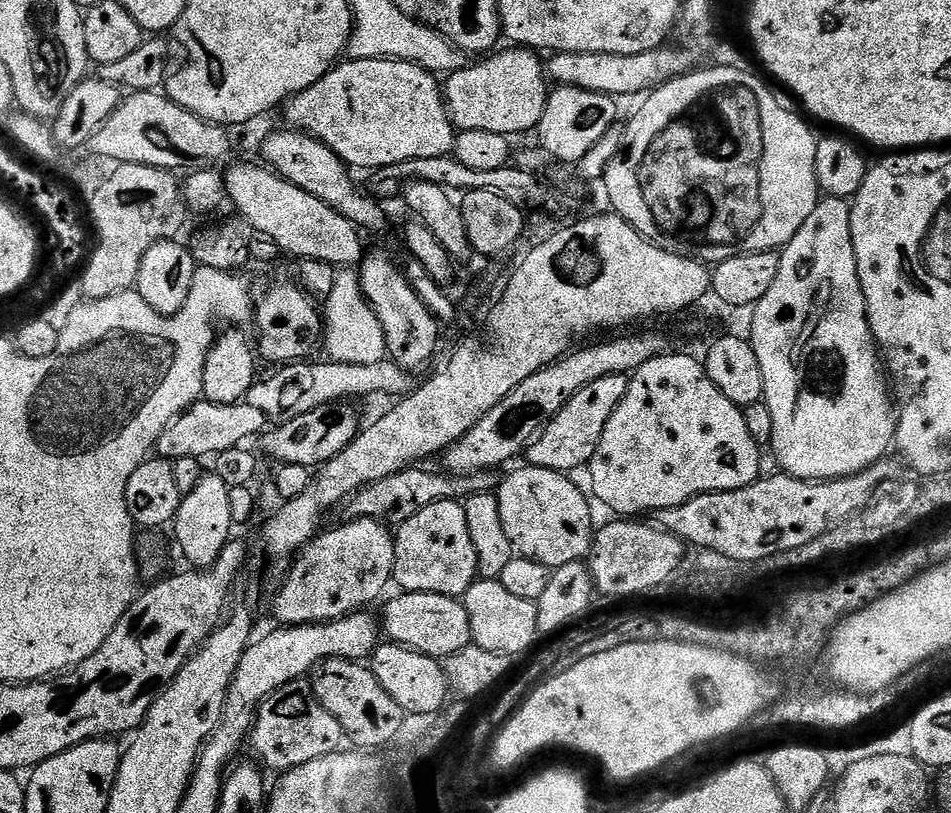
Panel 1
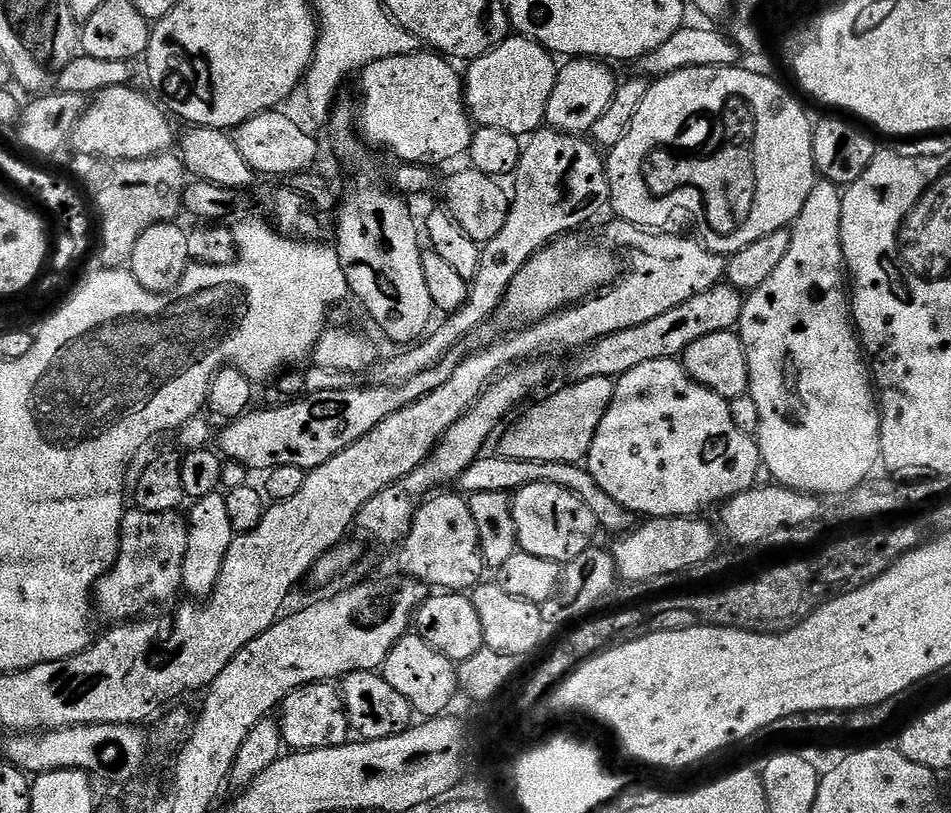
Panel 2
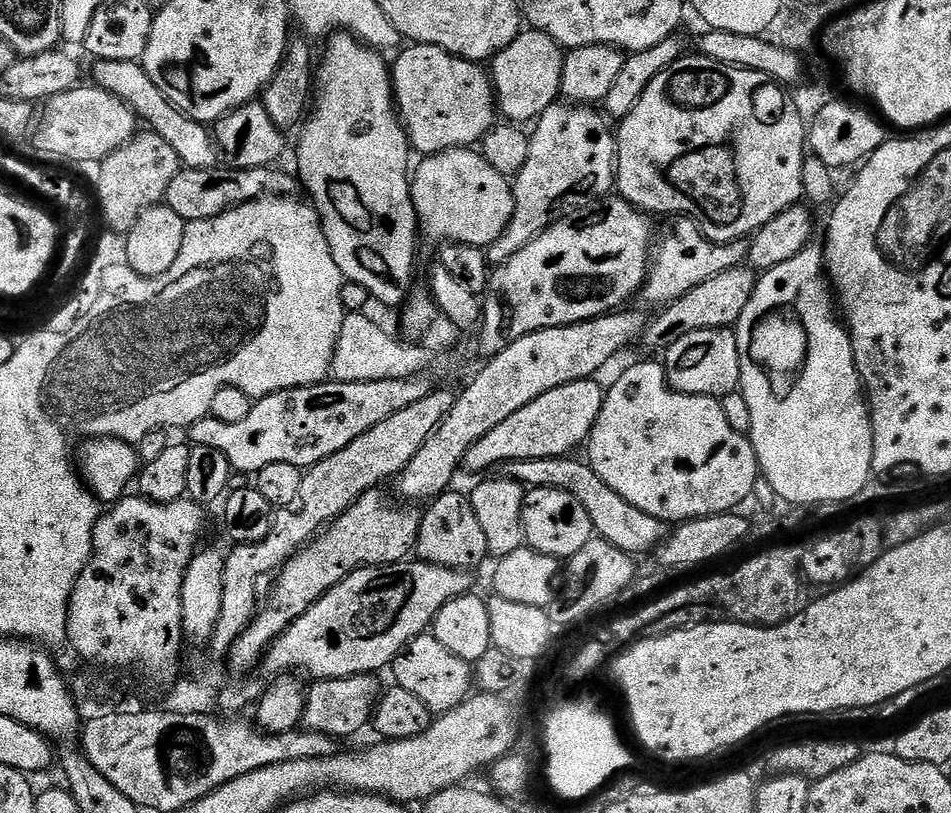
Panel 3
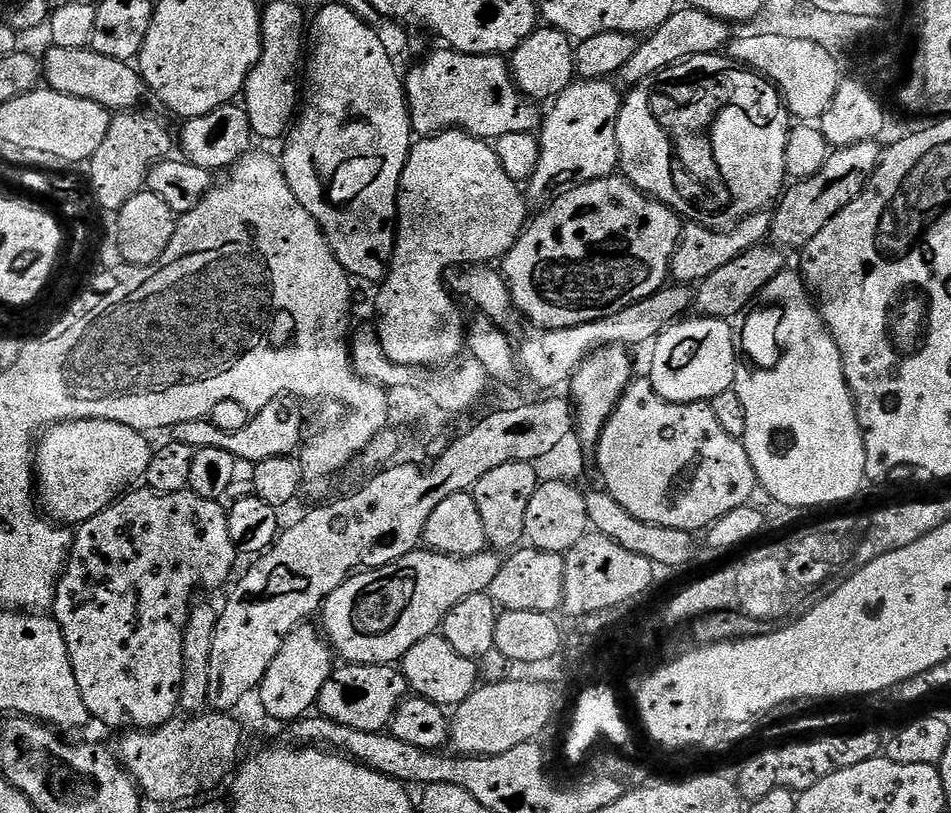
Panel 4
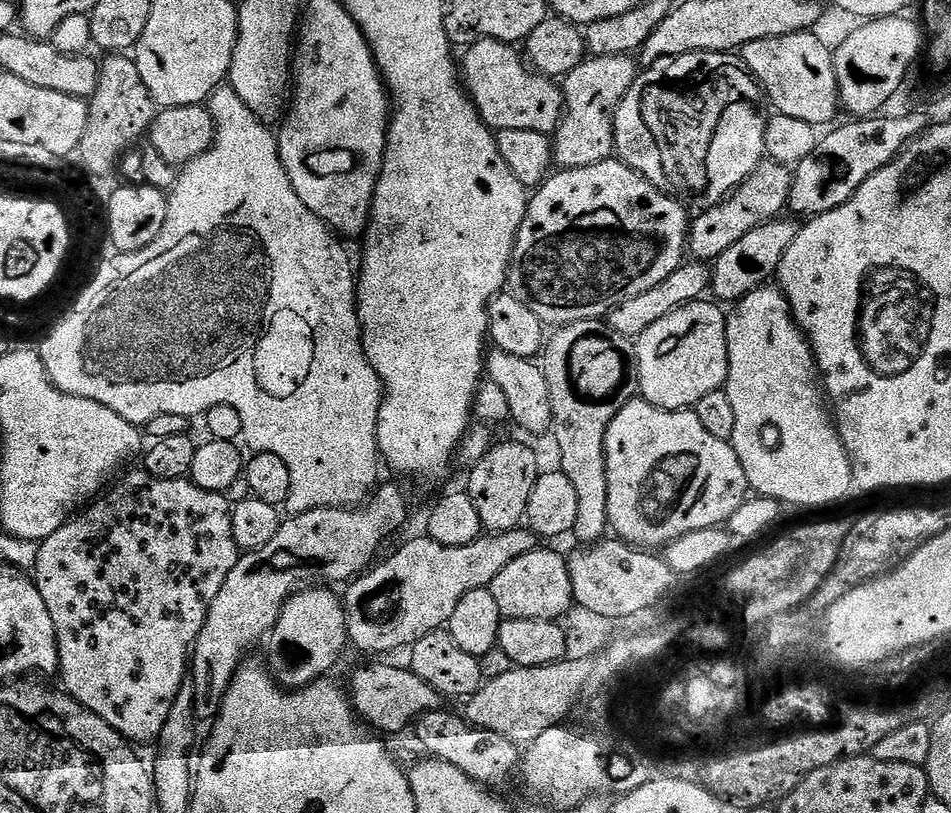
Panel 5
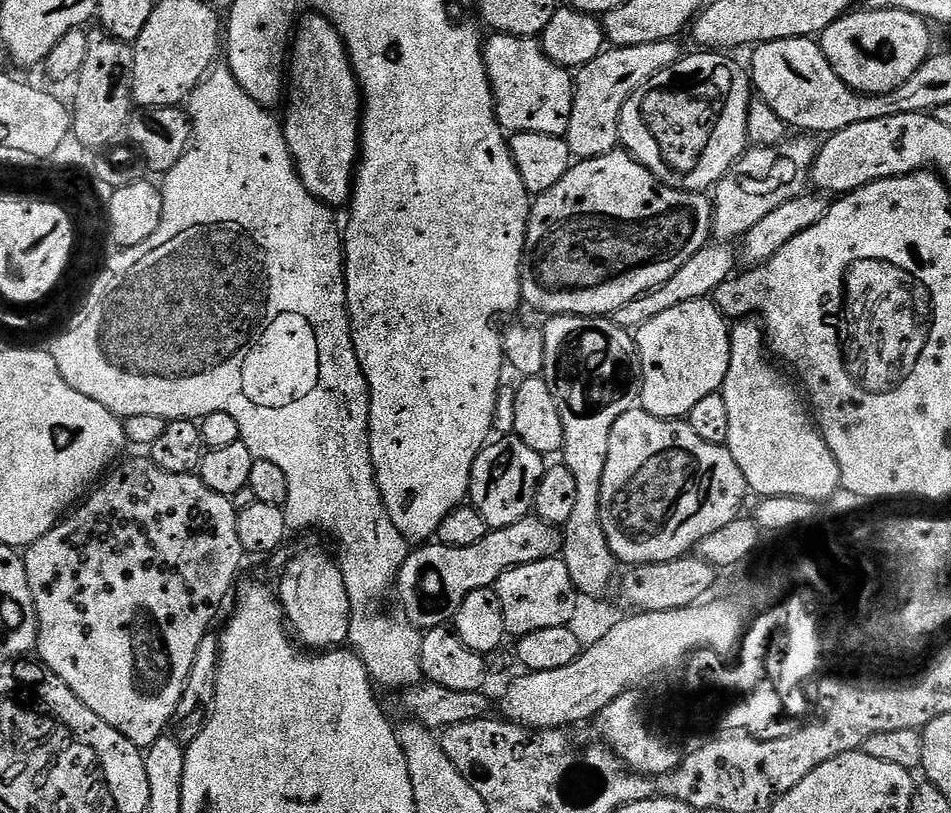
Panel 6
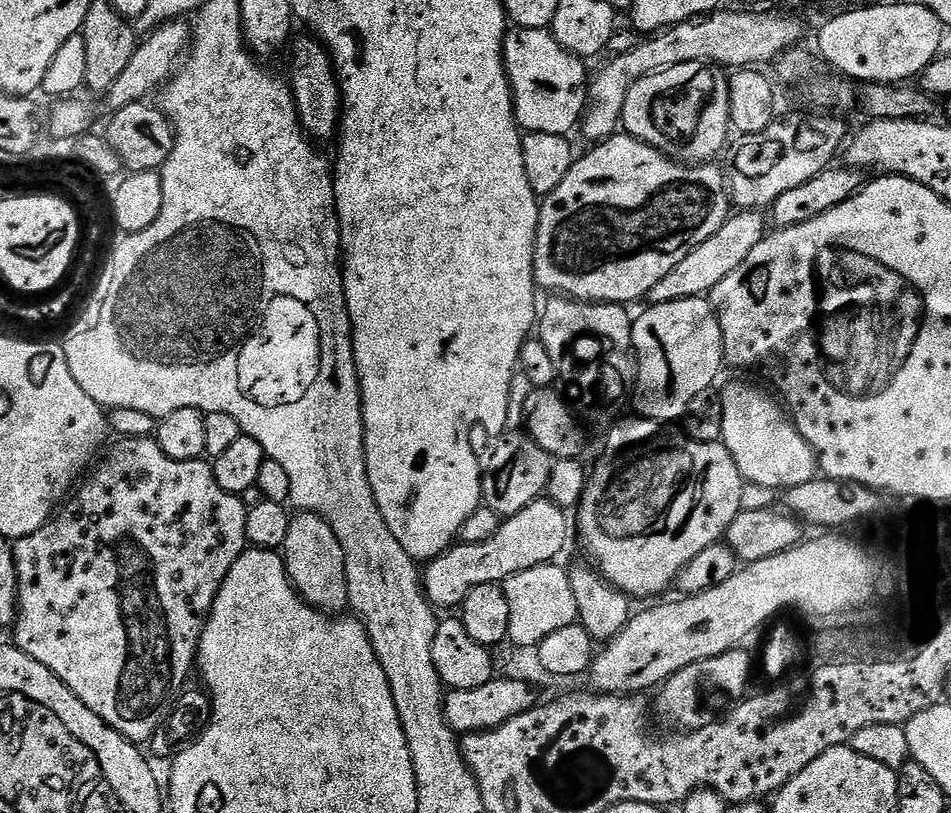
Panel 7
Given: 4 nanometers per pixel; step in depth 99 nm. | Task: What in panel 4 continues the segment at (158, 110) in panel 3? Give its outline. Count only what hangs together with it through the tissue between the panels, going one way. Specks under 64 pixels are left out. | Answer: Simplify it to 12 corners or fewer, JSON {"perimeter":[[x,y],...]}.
{"perimeter":[[49,47],[47,87],[117,112],[141,107],[143,76],[91,47]]}

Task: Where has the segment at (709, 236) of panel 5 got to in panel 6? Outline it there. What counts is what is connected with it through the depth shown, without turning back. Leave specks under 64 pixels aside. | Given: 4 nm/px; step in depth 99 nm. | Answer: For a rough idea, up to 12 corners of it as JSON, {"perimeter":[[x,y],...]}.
{"perimeter":[[811,135],[752,146],[711,197],[712,236],[732,242],[805,195]]}

